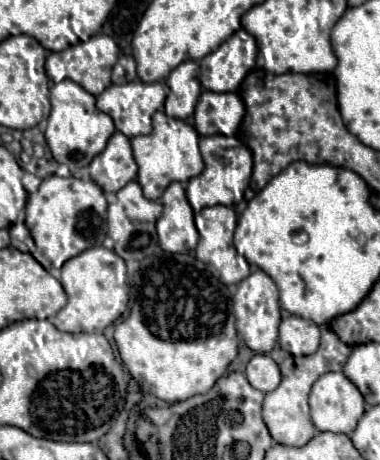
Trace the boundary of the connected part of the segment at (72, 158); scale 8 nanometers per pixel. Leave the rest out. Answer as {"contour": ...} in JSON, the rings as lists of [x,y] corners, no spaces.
{"contour":[[[66,79],[62,83],[54,83],[50,87],[50,103],[52,111],[48,117],[48,127],[46,127],[46,143],[58,163],[64,163],[70,167],[70,171],[76,171],[80,167],[90,165],[90,161],[102,153],[106,147],[106,141],[112,137],[114,123],[112,117],[102,113],[94,105],[94,95],[82,89],[78,83]]]}

